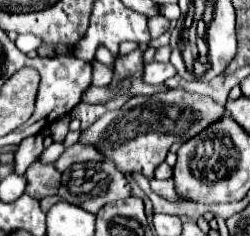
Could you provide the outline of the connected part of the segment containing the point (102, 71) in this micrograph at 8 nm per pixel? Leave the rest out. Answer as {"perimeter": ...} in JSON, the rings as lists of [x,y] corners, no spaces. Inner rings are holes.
{"perimeter":[[[96,60],[92,62],[92,84],[94,86],[108,86],[112,76],[114,76],[112,68],[108,68],[108,66],[104,66],[104,64],[96,62]]]}

